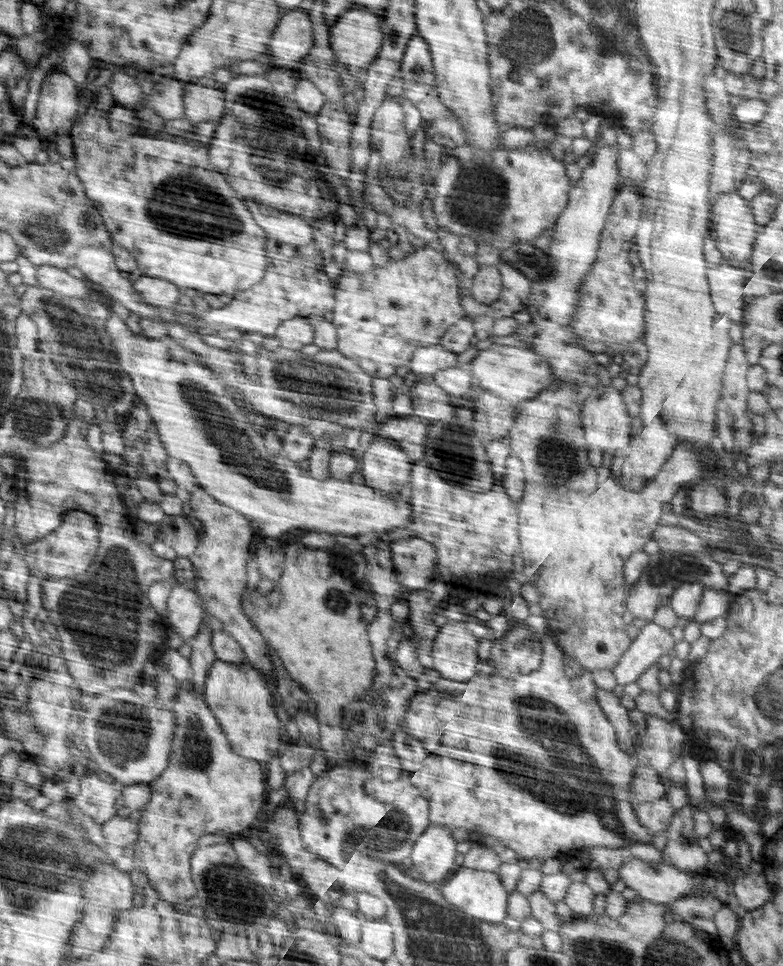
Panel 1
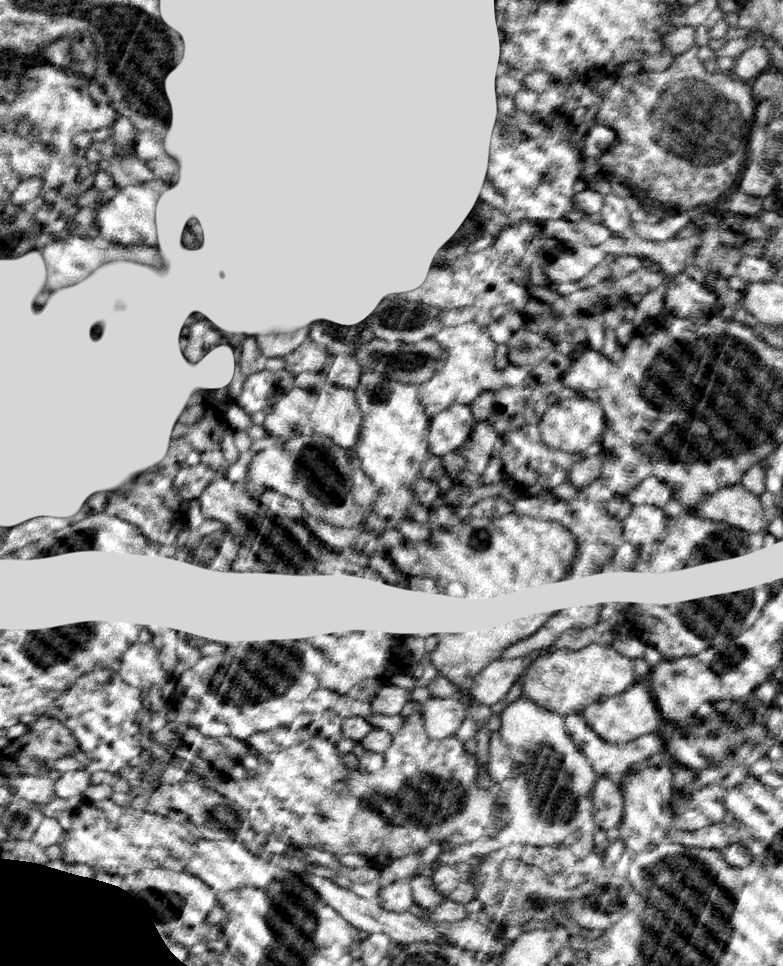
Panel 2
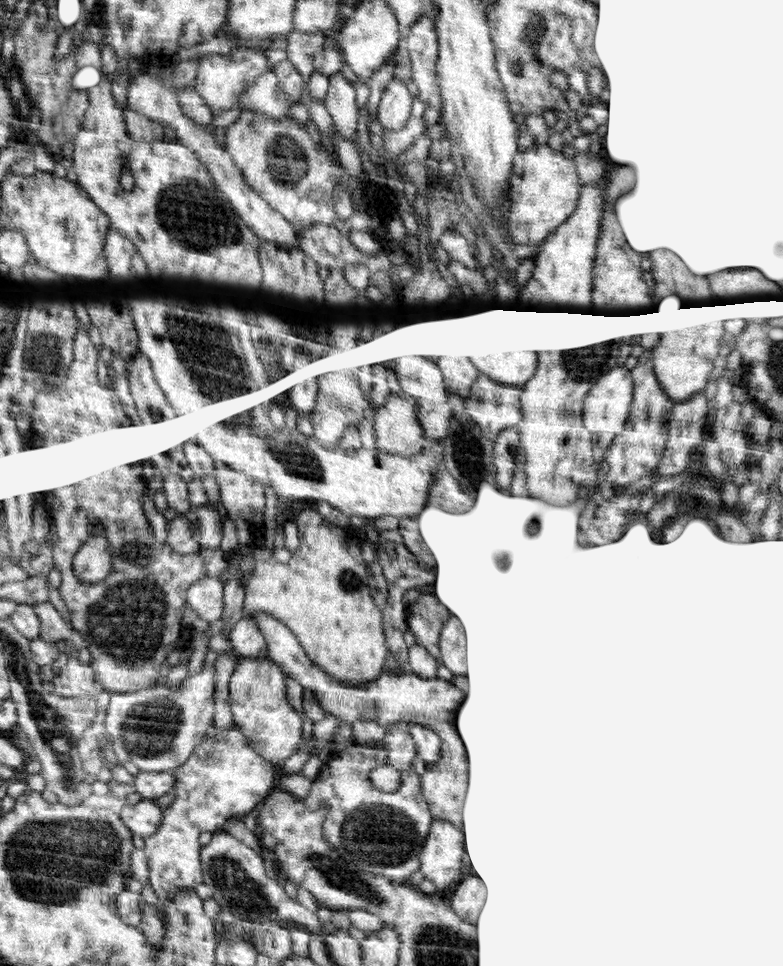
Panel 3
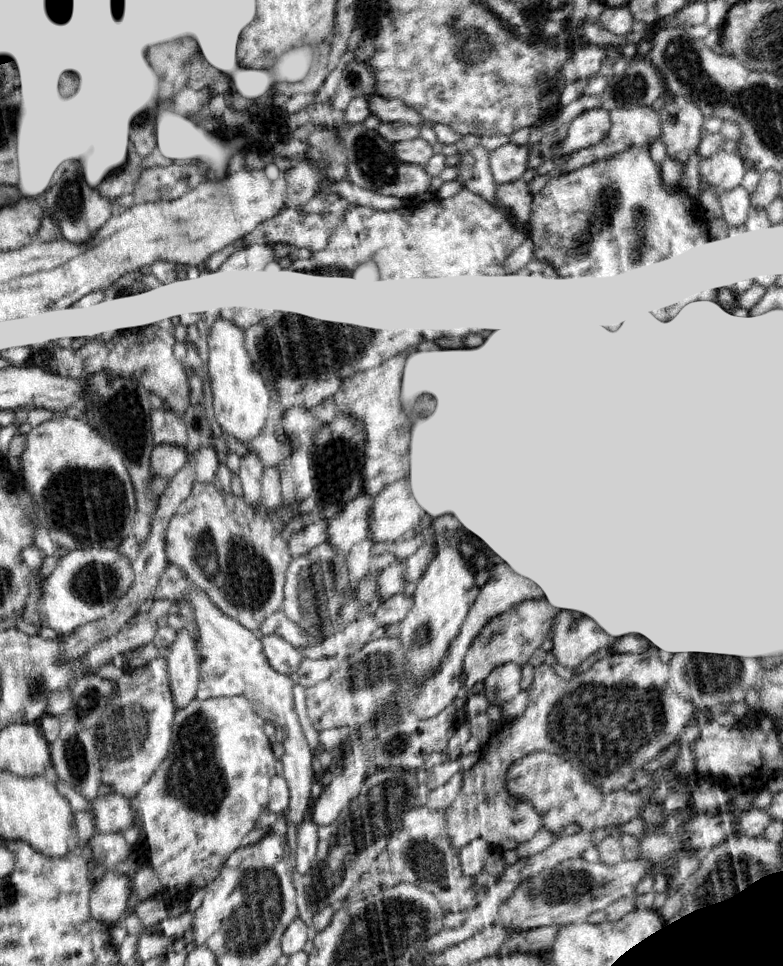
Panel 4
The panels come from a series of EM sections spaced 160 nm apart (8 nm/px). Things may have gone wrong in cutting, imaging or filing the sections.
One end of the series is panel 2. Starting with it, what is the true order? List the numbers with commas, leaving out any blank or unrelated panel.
2, 3, 1, 4

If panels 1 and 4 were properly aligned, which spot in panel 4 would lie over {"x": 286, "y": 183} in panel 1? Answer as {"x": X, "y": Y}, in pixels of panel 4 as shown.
{"x": 142, "y": 698}

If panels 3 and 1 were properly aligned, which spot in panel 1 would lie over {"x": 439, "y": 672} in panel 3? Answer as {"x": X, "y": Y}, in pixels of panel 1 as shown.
{"x": 430, "y": 684}

